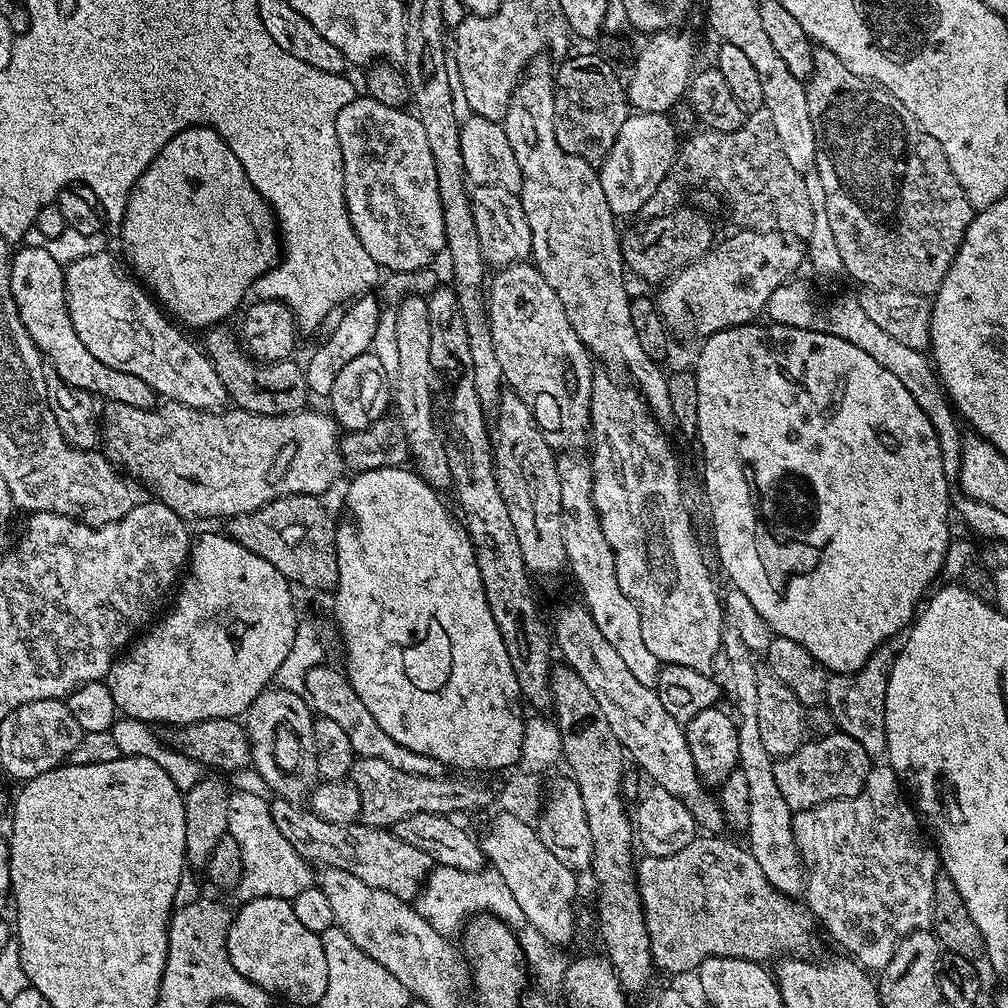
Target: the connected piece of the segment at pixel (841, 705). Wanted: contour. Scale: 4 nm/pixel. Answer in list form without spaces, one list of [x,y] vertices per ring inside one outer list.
[[[895,643],[883,644],[874,650],[874,654],[870,654],[866,666],[862,666],[857,672],[841,672],[828,677],[828,689],[824,699],[829,710],[834,714],[837,729],[854,738],[854,742],[859,742],[862,750],[866,750],[866,754],[873,758],[883,757],[888,750],[886,686],[888,675],[896,661],[897,651]]]

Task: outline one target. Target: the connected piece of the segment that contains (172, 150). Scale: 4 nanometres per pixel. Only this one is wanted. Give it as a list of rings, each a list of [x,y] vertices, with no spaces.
[[[184,128],[174,138],[170,138],[170,142],[166,142],[166,146],[162,146],[162,150],[156,155],[154,162],[150,162],[148,169],[141,174],[138,182],[132,188],[124,215],[124,225],[118,229],[118,236],[124,239],[124,252],[128,255],[129,260],[127,263],[130,265],[131,271],[138,277],[139,283],[173,317],[184,316],[185,322],[190,327],[200,328],[199,330],[207,330],[227,321],[224,319],[236,307],[239,309],[245,303],[244,295],[250,292],[256,279],[271,270],[274,262],[279,261],[282,256],[282,236],[274,227],[273,209],[265,203],[263,197],[257,196],[254,186],[251,185],[250,179],[247,178],[247,174],[243,170],[242,162],[238,162],[238,158],[234,158],[234,150],[230,150],[230,146],[226,146],[226,142],[219,139],[216,131],[212,128]]]

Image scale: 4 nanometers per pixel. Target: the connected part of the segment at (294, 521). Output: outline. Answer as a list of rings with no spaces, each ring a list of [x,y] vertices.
[[[320,496],[278,498],[258,510],[231,517],[226,535],[269,560],[293,585],[331,593],[338,582],[337,521],[322,501]]]

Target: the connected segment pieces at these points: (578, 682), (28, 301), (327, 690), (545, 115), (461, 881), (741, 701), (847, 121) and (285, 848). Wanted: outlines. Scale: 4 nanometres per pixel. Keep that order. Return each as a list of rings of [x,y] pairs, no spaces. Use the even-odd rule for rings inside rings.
[[[556,662],[552,665],[552,673],[550,674],[550,690],[552,691],[552,707],[556,712],[555,727],[560,730],[560,750],[562,753],[563,763],[568,763],[567,771],[570,773],[572,780],[578,786],[578,794],[582,794],[582,806],[586,806],[586,822],[590,822],[590,838],[594,842],[594,854],[592,855],[591,875],[596,875],[596,884],[600,887],[600,897],[596,900],[596,920],[600,923],[600,940],[605,944],[606,955],[608,960],[616,972],[620,985],[624,992],[633,994],[640,992],[648,984],[648,979],[654,973],[654,965],[652,963],[652,943],[648,937],[648,927],[644,921],[644,907],[640,901],[640,888],[636,884],[636,869],[634,867],[634,859],[632,860],[632,844],[634,848],[634,820],[630,815],[630,808],[624,805],[624,760],[626,764],[626,753],[624,748],[618,742],[618,738],[614,738],[614,730],[610,730],[610,722],[606,722],[606,714],[602,714],[601,708],[598,707],[598,701],[595,700],[594,694],[590,694],[590,686],[586,686],[586,682],[582,682],[582,678],[578,678],[578,674],[574,674],[574,670],[563,662]]]
[[[25,246],[11,253],[10,290],[14,294],[14,302],[18,306],[18,314],[22,318],[22,326],[30,334],[37,348],[46,357],[47,363],[56,368],[58,376],[70,386],[80,387],[95,394],[105,396],[105,401],[126,406],[138,406],[138,410],[154,408],[158,403],[156,392],[142,382],[142,378],[134,378],[134,374],[116,372],[110,366],[98,362],[86,346],[82,346],[78,334],[74,330],[74,322],[70,322],[70,314],[66,306],[66,286],[64,285],[64,268],[43,247],[28,248]]]
[[[322,663],[318,667],[310,670],[305,678],[305,690],[307,699],[311,707],[319,715],[330,718],[346,730],[346,735],[350,738],[350,746],[357,757],[365,756],[366,758],[382,758],[382,762],[390,762],[398,770],[406,770],[406,774],[422,774],[430,778],[438,778],[445,775],[445,765],[440,764],[434,758],[426,754],[414,754],[414,750],[406,750],[406,746],[398,746],[378,722],[374,722],[374,714],[366,710],[362,698],[354,694],[354,686],[350,686],[347,675],[336,668],[328,668],[327,663]]]
[[[537,58],[528,65],[524,75],[516,83],[510,106],[506,110],[506,118],[502,121],[506,138],[510,138],[510,147],[514,150],[514,158],[518,158],[518,170],[522,170],[522,186],[518,195],[532,231],[531,263],[536,265],[542,278],[550,282],[554,294],[558,294],[562,310],[566,310],[566,318],[570,318],[570,326],[574,326],[578,338],[588,348],[589,353],[599,363],[601,360],[612,368],[621,368],[622,371],[628,372],[629,378],[633,380],[629,381],[648,403],[649,412],[657,421],[671,423],[673,419],[667,389],[668,376],[665,369],[657,361],[651,360],[646,350],[642,350],[630,318],[632,301],[630,291],[628,292],[627,286],[624,285],[626,265],[624,255],[620,253],[622,236],[619,231],[616,233],[616,228],[612,225],[614,217],[610,202],[606,202],[606,194],[602,190],[600,173],[594,167],[593,161],[566,154],[566,150],[558,146],[558,138],[554,134],[555,97],[553,65],[548,65],[544,58]]]
[[[441,866],[433,867],[414,901],[414,907],[418,914],[422,914],[422,918],[430,922],[430,926],[434,926],[434,930],[438,930],[438,934],[449,938],[455,937],[455,932],[457,935],[472,917],[481,914],[496,916],[509,926],[515,925],[515,920],[518,920],[514,894],[510,894],[510,886],[506,886],[502,874],[494,870],[467,872]]]
[[[725,627],[720,639],[722,656],[728,659],[728,672],[732,675],[732,696],[736,699],[738,723],[738,758],[742,774],[750,785],[750,822],[746,829],[747,847],[754,854],[758,866],[777,892],[789,897],[797,897],[806,884],[806,873],[800,858],[800,851],[794,842],[792,829],[793,813],[790,806],[782,799],[774,779],[774,757],[766,750],[758,730],[758,665],[754,661],[754,653],[742,642],[738,630]]]
[[[817,47],[812,53],[813,71],[806,80],[808,89],[806,102],[810,102],[810,122],[814,122],[814,134],[816,135],[815,171],[819,173],[823,189],[826,190],[826,218],[829,220],[835,245],[838,246],[844,263],[843,271],[847,275],[852,275],[860,286],[897,288],[913,292],[916,296],[931,297],[942,286],[942,282],[958,254],[958,246],[962,246],[962,238],[974,215],[972,204],[966,198],[958,178],[954,178],[954,170],[950,170],[950,162],[946,158],[938,138],[926,134],[926,130],[920,125],[918,118],[914,118],[914,114],[910,114],[910,110],[906,110],[906,106],[902,106],[902,102],[898,102],[898,98],[894,98],[894,94],[887,92],[882,85],[876,84],[873,80],[864,80],[858,74],[846,70],[846,62],[842,62],[842,58],[838,58],[838,54],[834,54],[830,64],[824,66],[824,54],[830,53],[832,53],[830,50],[821,47]]]
[[[250,790],[231,791],[227,810],[227,828],[240,848],[242,855],[242,878],[234,892],[243,901],[276,897],[293,900],[304,890],[313,887],[316,882],[315,871],[309,861],[301,858],[290,842],[278,833],[274,826],[271,803],[268,798]]]

